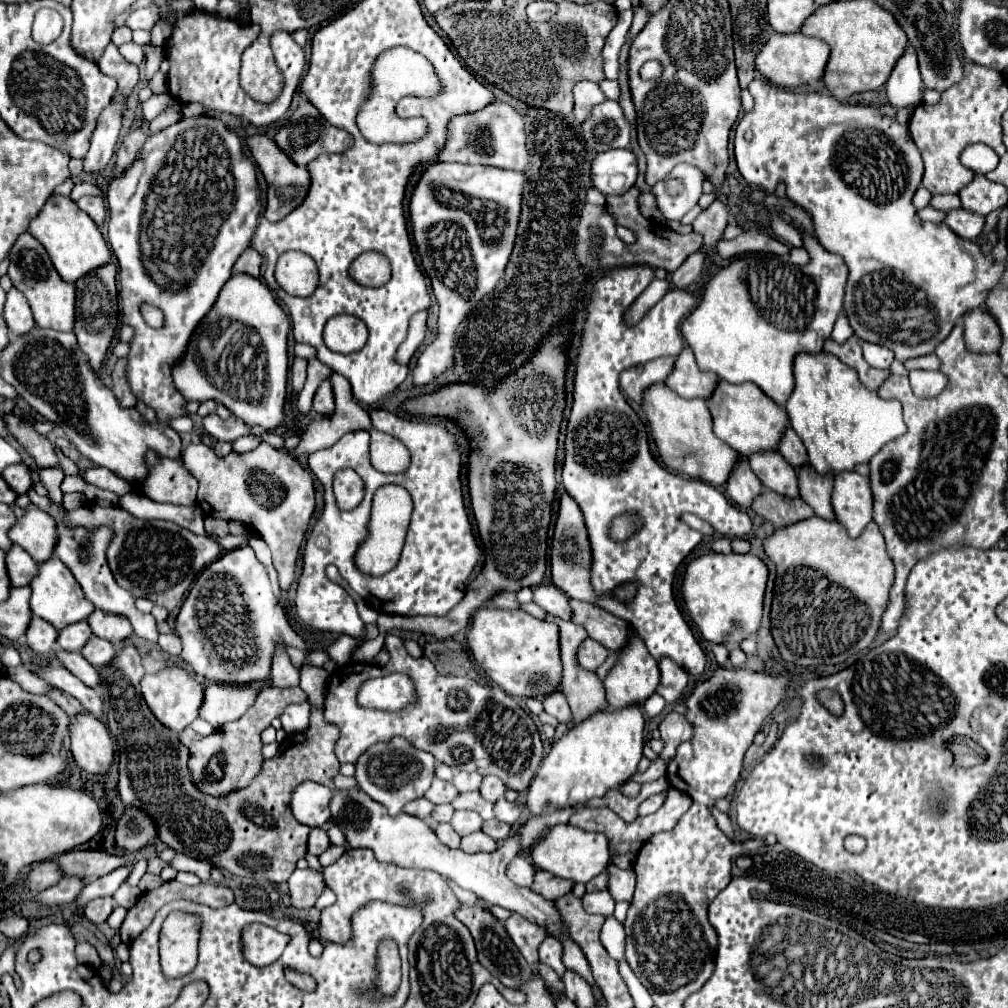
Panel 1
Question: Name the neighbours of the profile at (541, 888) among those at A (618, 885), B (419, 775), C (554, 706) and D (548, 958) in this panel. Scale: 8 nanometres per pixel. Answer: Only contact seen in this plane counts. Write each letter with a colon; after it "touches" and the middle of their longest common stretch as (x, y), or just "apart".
A: apart
B: apart
C: apart
D: apart

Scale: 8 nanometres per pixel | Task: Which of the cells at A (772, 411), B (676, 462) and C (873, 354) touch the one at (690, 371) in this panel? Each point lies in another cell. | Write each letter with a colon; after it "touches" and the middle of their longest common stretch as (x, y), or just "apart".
A: touches (715, 390)
B: touches (681, 395)
C: apart

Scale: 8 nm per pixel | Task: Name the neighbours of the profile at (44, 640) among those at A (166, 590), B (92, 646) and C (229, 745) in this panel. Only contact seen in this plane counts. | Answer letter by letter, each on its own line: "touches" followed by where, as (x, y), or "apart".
A: apart
B: apart
C: apart

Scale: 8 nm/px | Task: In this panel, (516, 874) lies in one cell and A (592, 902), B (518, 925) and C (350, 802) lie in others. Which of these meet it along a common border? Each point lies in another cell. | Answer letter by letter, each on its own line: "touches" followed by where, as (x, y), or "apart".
A: apart
B: apart
C: touches (510, 878)

